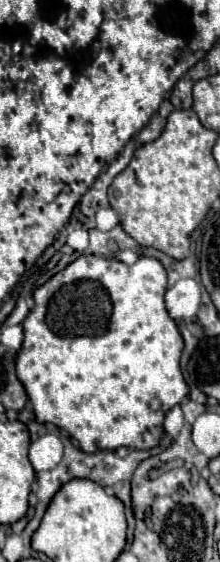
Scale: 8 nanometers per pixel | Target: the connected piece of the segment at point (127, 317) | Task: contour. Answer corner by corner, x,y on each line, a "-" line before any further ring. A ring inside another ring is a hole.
83,255
79,259
75,259
71,265
67,265
63,271
55,273
47,283
43,283
41,287
37,287
37,291
33,293
35,299
35,309
27,315
27,319
23,321
23,329
25,329
25,339
21,345
21,351
17,355
17,377
21,377
21,383
25,385
25,391
29,395
29,403
33,407
33,413
37,417
39,423
53,423
59,429
67,431
85,453
95,453
95,451
115,451
119,447
129,447
129,449
151,449
157,447
161,437
163,437
163,417
165,413
175,407
177,403
181,403
181,399
187,397
189,387
183,379
183,373
179,369
179,359
181,359
181,351
183,351
183,337
177,329
177,323
169,317
167,309
165,309
165,295
167,291
167,271
161,265
159,259
155,257
139,257
135,265
125,265
121,261
115,259
105,259
99,255
-
153,399
161,401
161,407
157,411
153,411
149,407
149,403

